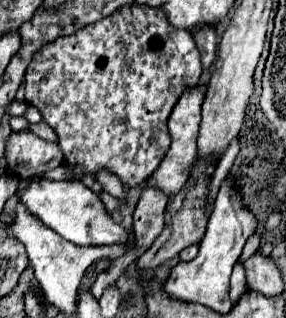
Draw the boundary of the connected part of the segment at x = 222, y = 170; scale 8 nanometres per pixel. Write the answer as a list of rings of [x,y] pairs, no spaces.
[[[236,138],[236,140],[232,140],[232,142],[234,142],[234,144],[230,146],[230,150],[226,150],[226,154],[222,156],[222,160],[218,162],[218,166],[216,166],[214,174],[212,174],[212,180],[210,180],[209,185],[210,204],[214,204],[216,194],[218,194],[220,186],[222,186],[222,182],[226,180],[226,176],[228,176],[228,172],[230,172],[230,166],[232,166],[232,162],[234,162],[234,158],[236,158],[238,150],[240,150],[238,138]]]

